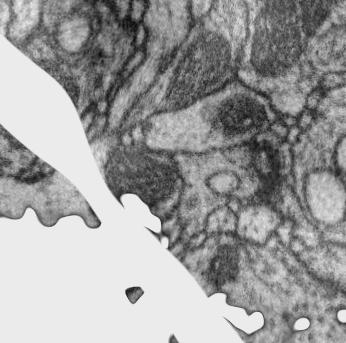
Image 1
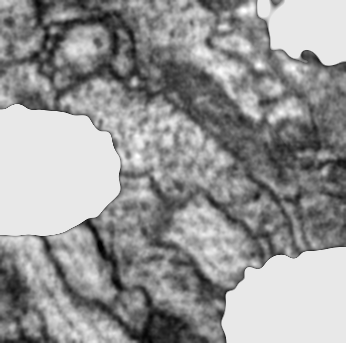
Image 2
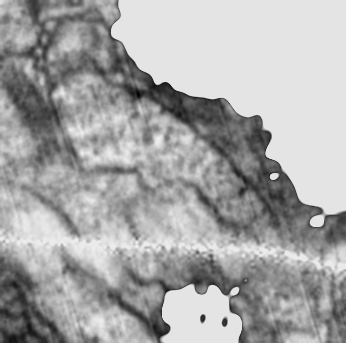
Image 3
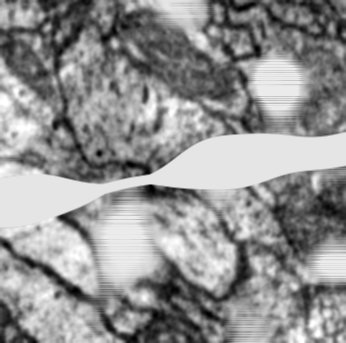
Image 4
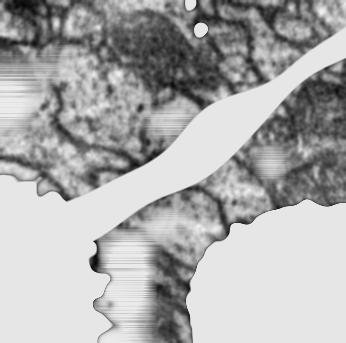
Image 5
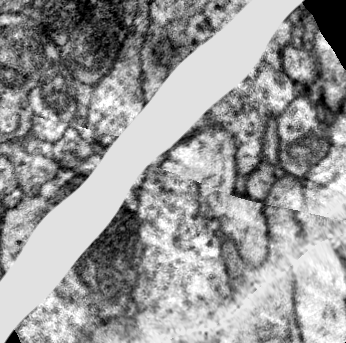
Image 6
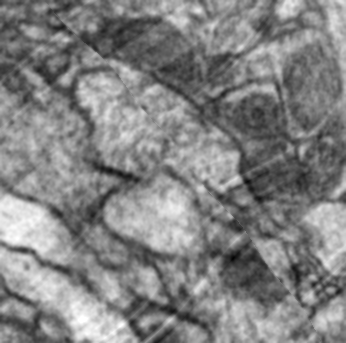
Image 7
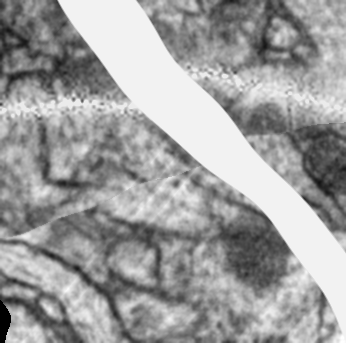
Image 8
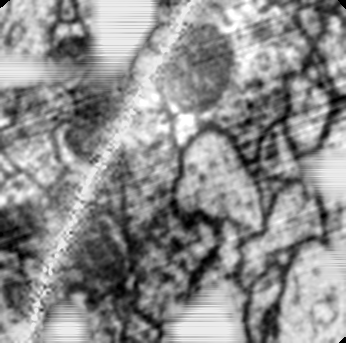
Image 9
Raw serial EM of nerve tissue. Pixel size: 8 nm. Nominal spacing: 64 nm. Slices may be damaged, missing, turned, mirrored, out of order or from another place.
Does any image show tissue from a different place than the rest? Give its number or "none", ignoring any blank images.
1

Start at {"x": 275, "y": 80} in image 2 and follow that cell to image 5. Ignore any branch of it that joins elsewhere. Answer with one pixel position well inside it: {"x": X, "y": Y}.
{"x": 236, "y": 69}

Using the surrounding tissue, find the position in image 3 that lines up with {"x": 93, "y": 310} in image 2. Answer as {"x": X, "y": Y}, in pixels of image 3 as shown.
{"x": 110, "y": 305}

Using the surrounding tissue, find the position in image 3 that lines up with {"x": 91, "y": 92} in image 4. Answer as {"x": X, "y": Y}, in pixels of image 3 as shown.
{"x": 82, "y": 110}

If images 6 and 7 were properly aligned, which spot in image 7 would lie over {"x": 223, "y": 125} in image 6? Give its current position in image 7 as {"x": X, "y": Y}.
{"x": 219, "y": 266}

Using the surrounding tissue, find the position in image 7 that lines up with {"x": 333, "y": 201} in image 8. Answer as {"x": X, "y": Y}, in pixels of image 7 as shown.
{"x": 261, "y": 205}

